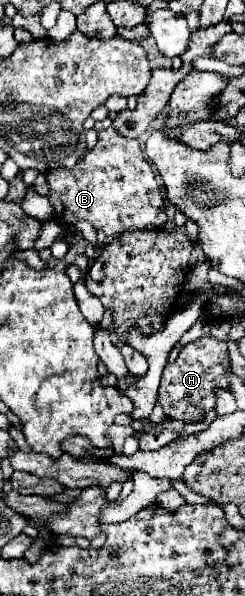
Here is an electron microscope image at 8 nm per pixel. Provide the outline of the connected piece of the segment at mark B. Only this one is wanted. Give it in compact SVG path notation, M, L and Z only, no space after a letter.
M116 128L100 130L96 146L88 150L74 168L50 170L46 180L50 186L48 200L54 208L54 220L60 222L66 234L70 234L70 228L76 228L80 220L90 222L94 230L102 230L106 236L130 229L156 228L167 221L164 198L152 164L144 158L138 140L124 138Z

